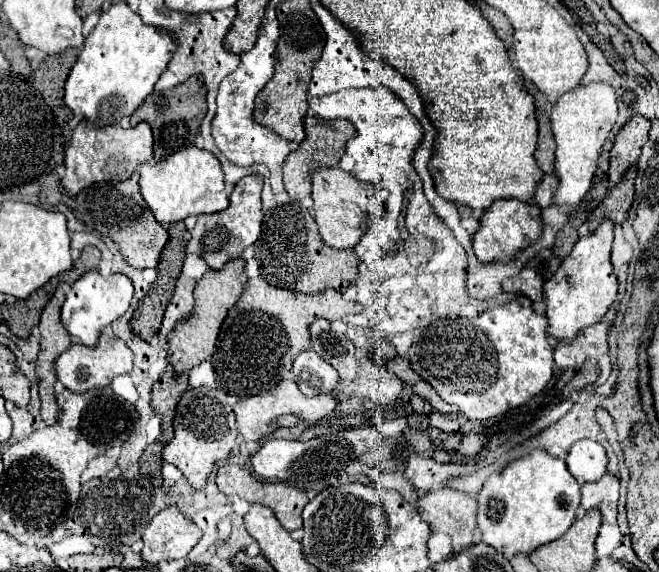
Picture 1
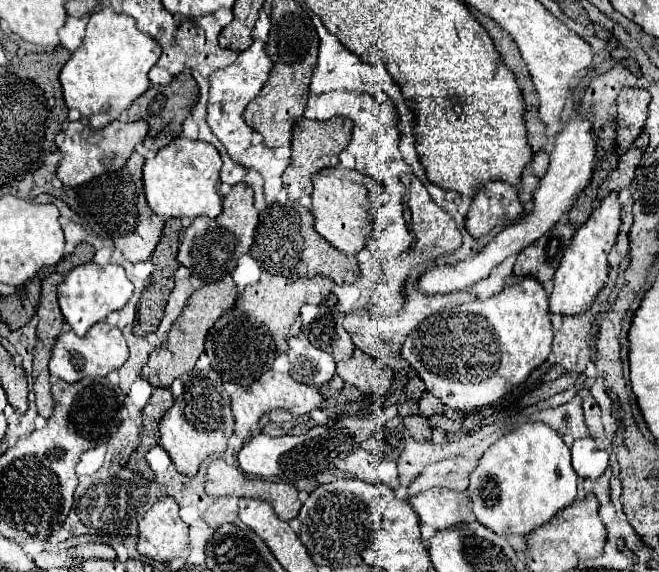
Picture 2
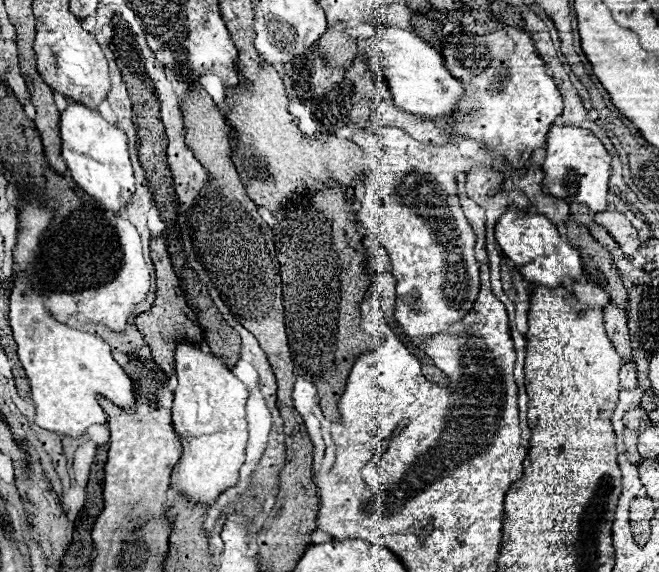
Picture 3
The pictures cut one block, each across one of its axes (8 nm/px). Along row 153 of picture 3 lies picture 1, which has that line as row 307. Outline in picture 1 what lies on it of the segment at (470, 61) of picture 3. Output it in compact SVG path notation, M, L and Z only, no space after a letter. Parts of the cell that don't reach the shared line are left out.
M518 296L508 304L490 308L476 318L442 318L430 324L422 338L410 346L408 358L416 374L426 380L444 402L456 406L468 420L486 420L522 406L540 394L554 372L554 348L548 342L546 316L534 312L528 296Z

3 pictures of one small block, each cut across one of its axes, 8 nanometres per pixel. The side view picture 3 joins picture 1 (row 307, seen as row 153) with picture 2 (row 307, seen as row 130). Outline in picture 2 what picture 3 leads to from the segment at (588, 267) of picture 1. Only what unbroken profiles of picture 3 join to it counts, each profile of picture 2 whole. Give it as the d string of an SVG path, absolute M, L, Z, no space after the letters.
M608 194L602 204L590 214L588 222L582 224L570 244L564 250L560 266L552 278L552 294L550 294L550 314L582 314L592 306L598 292L608 282L608 252L612 250L620 228L620 204L618 194Z

